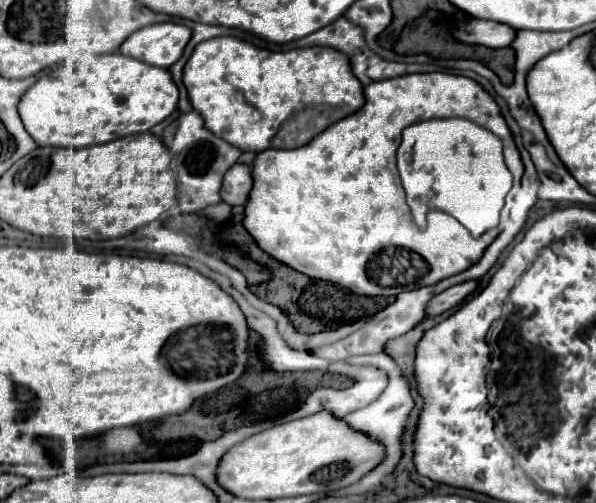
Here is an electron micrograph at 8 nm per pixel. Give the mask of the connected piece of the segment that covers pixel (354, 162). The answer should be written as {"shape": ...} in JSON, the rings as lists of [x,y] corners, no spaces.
{"shape":[[[432,72],[388,78],[368,84],[364,88],[364,98],[366,102],[358,112],[334,122],[306,146],[294,150],[264,150],[256,154],[252,164],[254,186],[244,206],[244,228],[266,254],[306,274],[308,278],[334,282],[362,296],[398,296],[402,292],[416,290],[418,286],[432,286],[448,276],[464,272],[482,258],[486,248],[502,232],[502,226],[496,226],[484,232],[484,236],[474,238],[454,216],[436,210],[430,214],[426,230],[412,224],[396,172],[396,148],[400,144],[402,130],[410,124],[432,118],[466,118],[482,124],[502,140],[504,160],[514,180],[522,178],[524,166],[498,104],[478,82],[466,76]]]}

